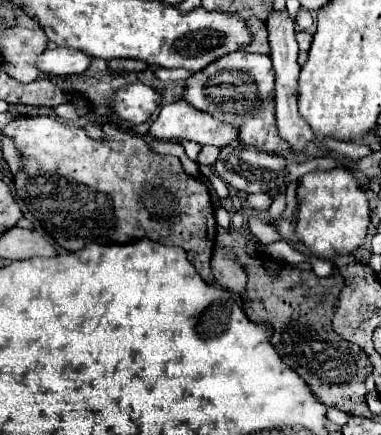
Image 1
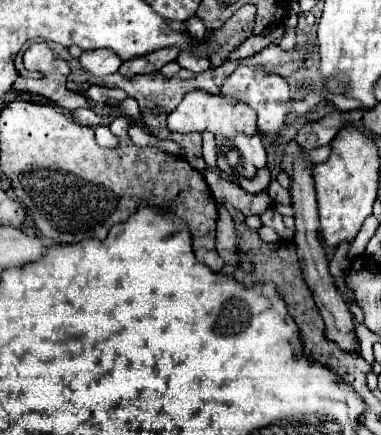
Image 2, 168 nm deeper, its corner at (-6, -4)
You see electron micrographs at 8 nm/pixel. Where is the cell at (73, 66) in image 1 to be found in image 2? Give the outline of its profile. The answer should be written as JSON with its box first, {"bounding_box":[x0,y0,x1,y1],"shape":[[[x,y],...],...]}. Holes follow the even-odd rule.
{"bounding_box":[79,49,121,77],"shape":[[[97,49],[97,51],[85,51],[79,57],[79,63],[93,75],[103,77],[109,73],[117,73],[117,69],[121,67],[121,59],[119,55],[115,55],[111,49]]]}

